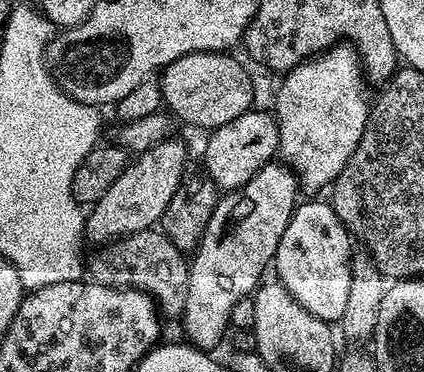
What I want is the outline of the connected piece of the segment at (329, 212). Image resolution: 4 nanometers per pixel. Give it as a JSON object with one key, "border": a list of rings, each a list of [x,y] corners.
{"border":[[[301,202],[286,225],[286,233],[282,233],[282,241],[278,241],[278,249],[274,260],[275,278],[288,290],[290,297],[294,297],[294,301],[298,301],[298,305],[302,305],[302,309],[306,309],[319,319],[338,321],[342,317],[342,313],[346,313],[353,254],[353,236],[348,234],[344,222],[338,217],[338,213],[334,213],[331,202]]]}

